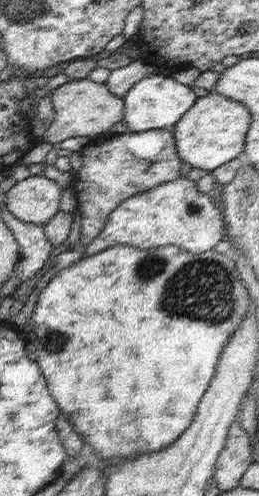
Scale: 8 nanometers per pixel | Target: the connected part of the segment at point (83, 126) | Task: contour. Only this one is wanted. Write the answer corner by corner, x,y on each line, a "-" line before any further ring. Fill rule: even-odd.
89,78
71,80
52,91
51,101
56,117
40,140
59,144
69,137
96,137
105,135
105,131
115,123
122,121
124,116
123,98
113,93
105,83
96,83

